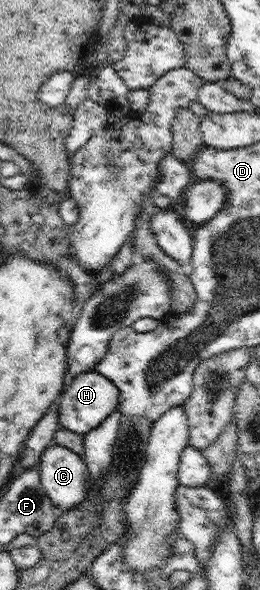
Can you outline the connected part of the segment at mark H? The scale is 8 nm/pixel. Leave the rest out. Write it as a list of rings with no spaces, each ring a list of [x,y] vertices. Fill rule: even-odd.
[[[97,370],[76,375],[68,379],[68,384],[61,394],[58,415],[60,425],[69,431],[86,434],[101,425],[106,417],[118,409],[119,396],[118,387]]]

